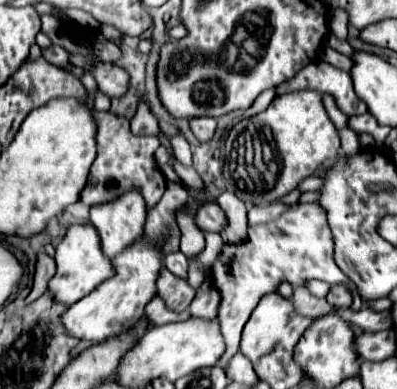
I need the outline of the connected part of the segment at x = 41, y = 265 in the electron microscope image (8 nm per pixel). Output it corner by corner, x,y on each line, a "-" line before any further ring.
38,252
36,258
36,270
34,270
34,282
32,282
32,290
26,296
26,304
34,302
34,298
40,298
46,292
46,282
54,276
54,260
46,254
46,252

